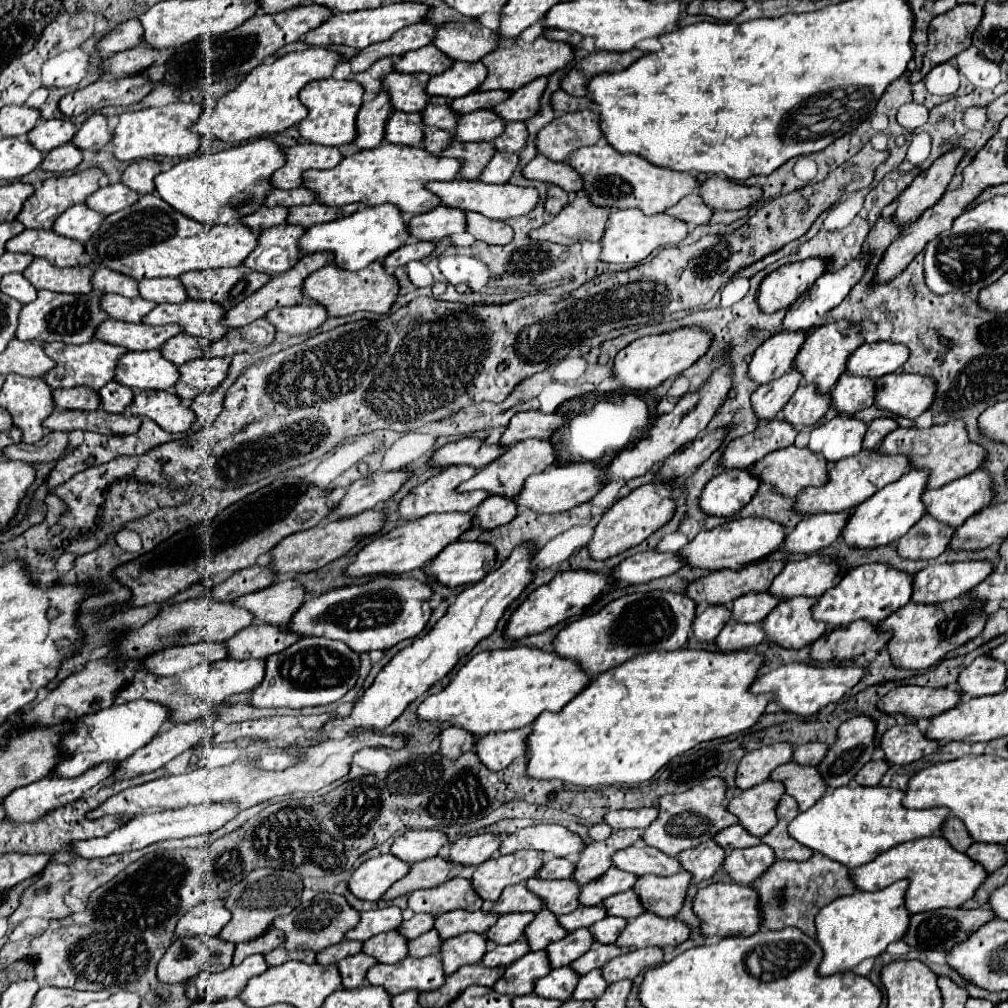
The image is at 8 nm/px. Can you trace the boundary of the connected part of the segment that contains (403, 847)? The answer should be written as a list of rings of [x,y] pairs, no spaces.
[[[407,830],[395,838],[391,854],[403,862],[415,864],[425,858],[437,856],[445,842],[447,836],[437,830]]]

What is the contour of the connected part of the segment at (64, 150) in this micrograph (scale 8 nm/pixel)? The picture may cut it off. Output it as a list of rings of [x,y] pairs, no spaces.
[[[71,142],[53,148],[51,152],[45,154],[43,162],[41,162],[41,170],[47,172],[69,172],[73,170],[77,164],[81,162],[81,150],[77,150]]]

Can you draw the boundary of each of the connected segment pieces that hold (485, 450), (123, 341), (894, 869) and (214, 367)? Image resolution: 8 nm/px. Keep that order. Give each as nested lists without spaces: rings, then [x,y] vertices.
[[[467,436],[459,442],[447,444],[443,448],[439,448],[433,454],[433,466],[453,466],[453,464],[467,464],[473,466],[477,470],[481,470],[483,466],[491,464],[493,460],[497,460],[501,454],[505,454],[507,448],[501,448],[499,444],[487,444],[485,440],[479,440],[475,436]]]
[[[105,320],[97,326],[95,338],[107,344],[117,344],[127,350],[157,350],[165,340],[179,334],[181,328],[175,324],[169,326],[147,326],[147,324],[129,324],[119,320]]]
[[[941,836],[917,838],[905,844],[897,844],[895,848],[881,852],[881,856],[871,860],[869,864],[863,864],[861,868],[853,868],[851,872],[857,890],[865,890],[865,892],[875,892],[901,878],[907,878],[909,888],[905,892],[905,906],[909,914],[929,912],[937,908],[957,908],[965,900],[973,898],[975,890],[981,886],[981,882],[987,876],[981,864],[975,864],[969,856],[949,848],[949,844],[941,840]]]
[[[223,358],[189,360],[179,366],[181,376],[179,376],[173,392],[183,402],[189,402],[201,392],[215,390],[225,380],[227,368],[229,368],[229,362]]]

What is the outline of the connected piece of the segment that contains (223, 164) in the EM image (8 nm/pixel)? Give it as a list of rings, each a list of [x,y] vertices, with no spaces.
[[[259,138],[217,154],[197,154],[197,156],[185,158],[179,164],[175,164],[171,170],[155,176],[155,190],[159,192],[161,198],[167,200],[171,208],[177,208],[177,212],[189,216],[191,220],[197,220],[201,224],[231,224],[231,222],[239,222],[243,216],[263,206],[263,198],[271,190],[269,178],[283,164],[285,164],[283,150],[273,140]]]

